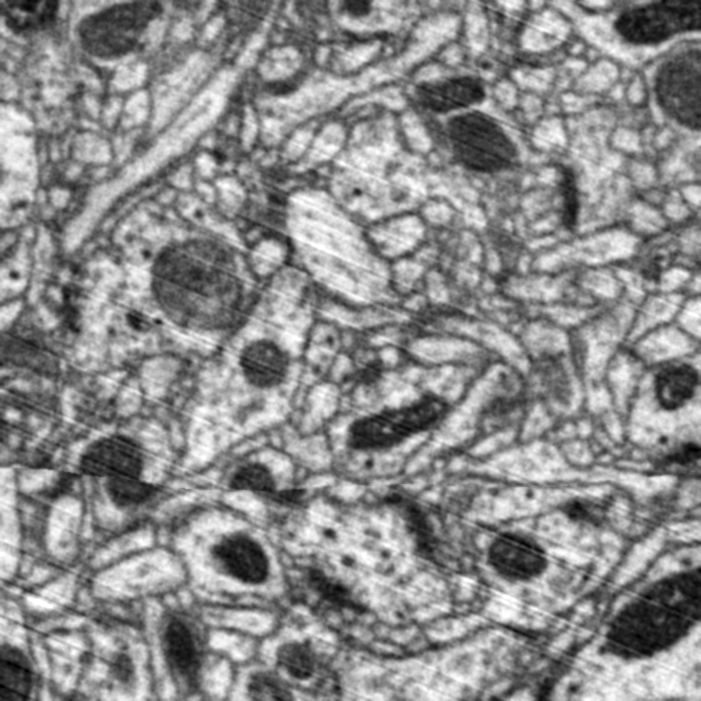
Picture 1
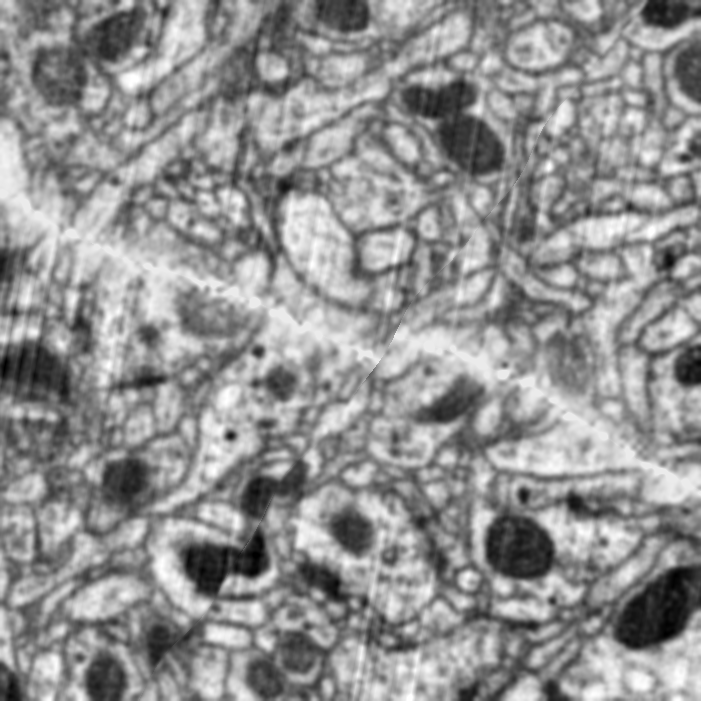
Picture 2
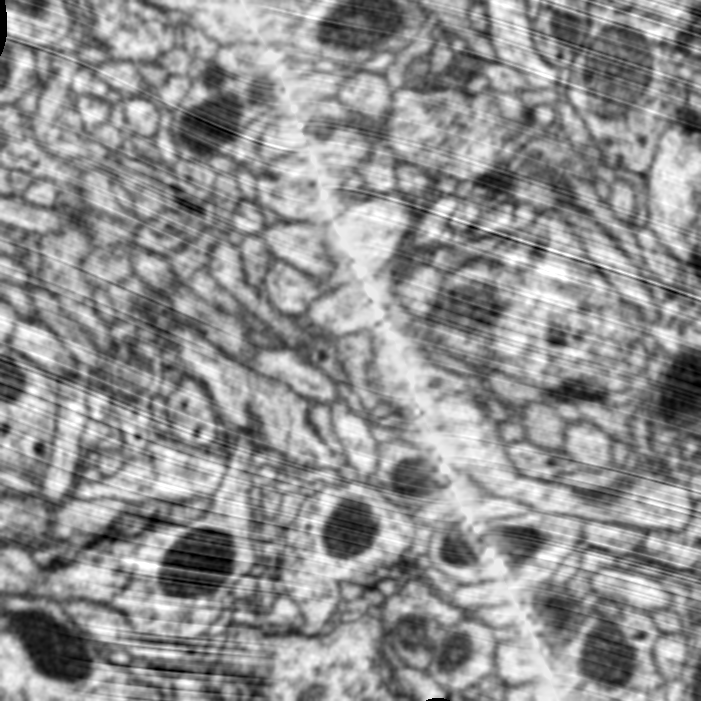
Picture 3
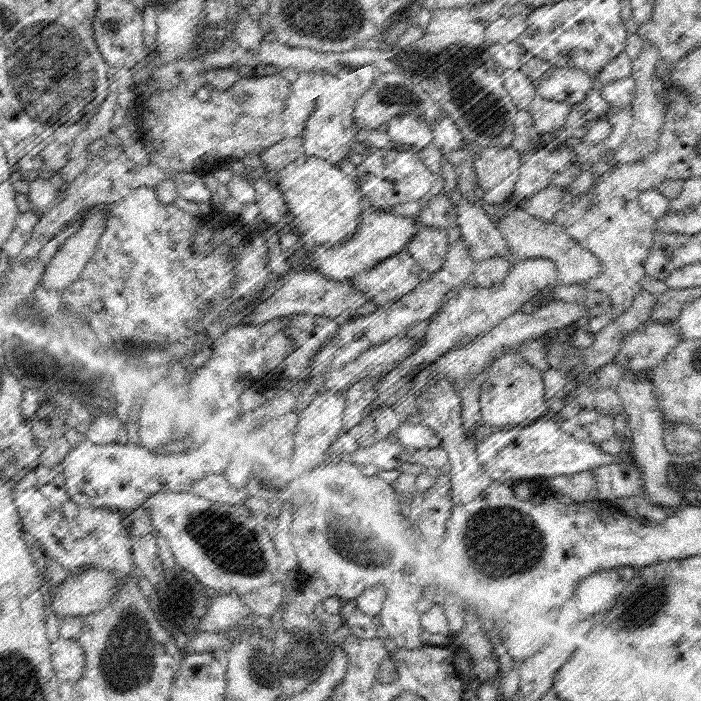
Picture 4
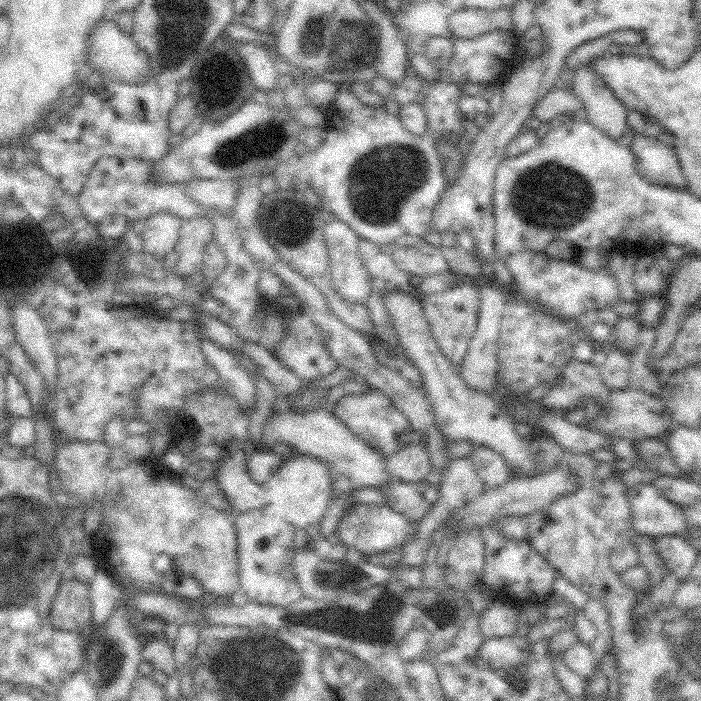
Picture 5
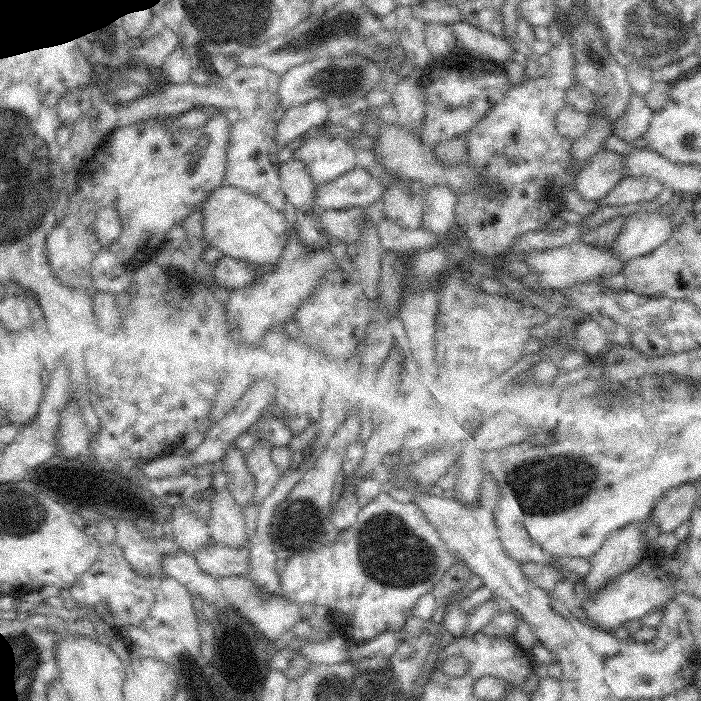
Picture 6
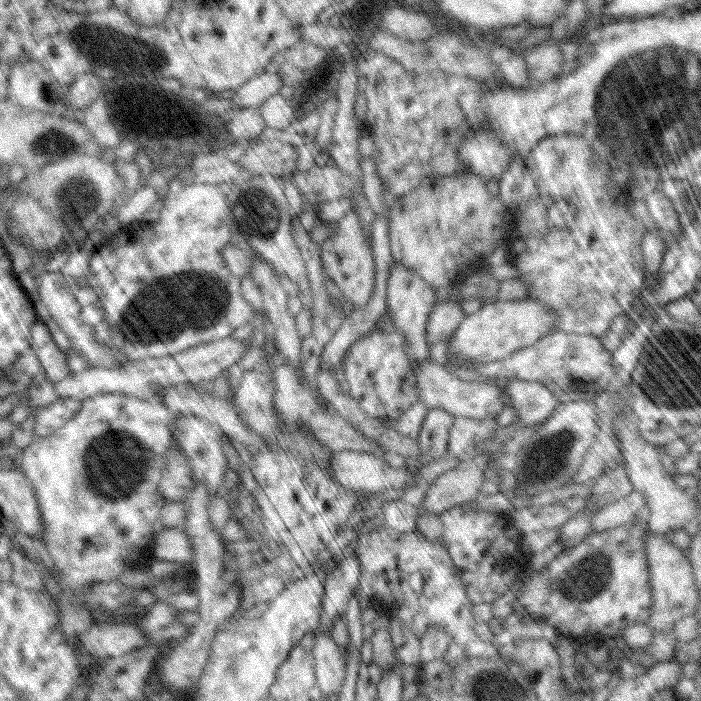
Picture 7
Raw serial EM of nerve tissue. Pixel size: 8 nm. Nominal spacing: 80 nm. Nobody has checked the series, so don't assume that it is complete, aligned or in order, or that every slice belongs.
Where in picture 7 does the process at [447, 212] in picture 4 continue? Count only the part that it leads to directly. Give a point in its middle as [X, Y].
[431, 437]

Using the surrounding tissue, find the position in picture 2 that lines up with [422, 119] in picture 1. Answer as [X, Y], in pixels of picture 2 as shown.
[419, 128]

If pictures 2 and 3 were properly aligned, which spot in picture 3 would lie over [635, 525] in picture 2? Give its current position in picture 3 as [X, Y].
[84, 555]

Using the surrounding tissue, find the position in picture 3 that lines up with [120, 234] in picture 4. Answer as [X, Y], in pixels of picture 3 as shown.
[579, 264]

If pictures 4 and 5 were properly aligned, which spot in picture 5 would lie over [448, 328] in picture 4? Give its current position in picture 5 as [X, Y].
[454, 393]

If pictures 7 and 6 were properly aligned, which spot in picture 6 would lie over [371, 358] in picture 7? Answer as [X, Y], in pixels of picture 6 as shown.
[320, 338]

